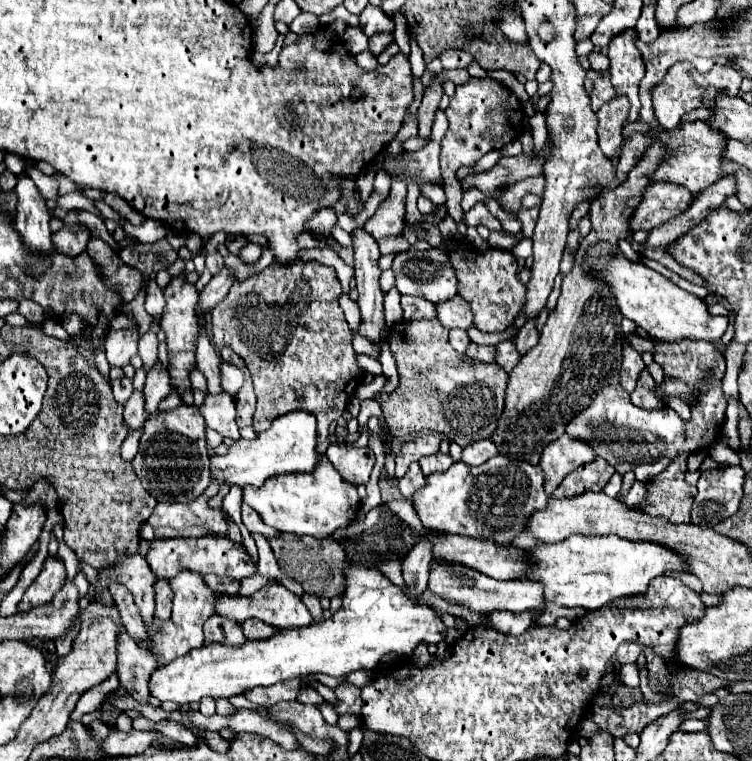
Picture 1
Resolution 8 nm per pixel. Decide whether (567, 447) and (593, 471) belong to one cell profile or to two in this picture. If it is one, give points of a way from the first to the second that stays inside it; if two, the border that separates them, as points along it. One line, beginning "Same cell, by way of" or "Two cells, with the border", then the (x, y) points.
Two cells, with the border (553, 495), (554, 490), (570, 472), (576, 470), (578, 466), (593, 462), (597, 457)

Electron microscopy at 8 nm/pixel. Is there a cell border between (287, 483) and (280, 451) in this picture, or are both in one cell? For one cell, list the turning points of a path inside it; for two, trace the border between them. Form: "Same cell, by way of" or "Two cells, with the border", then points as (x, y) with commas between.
Two cells, with the border (243, 488), (247, 485), (260, 487), (262, 484), (265, 484), (266, 480), (282, 474), (313, 472), (324, 454)

